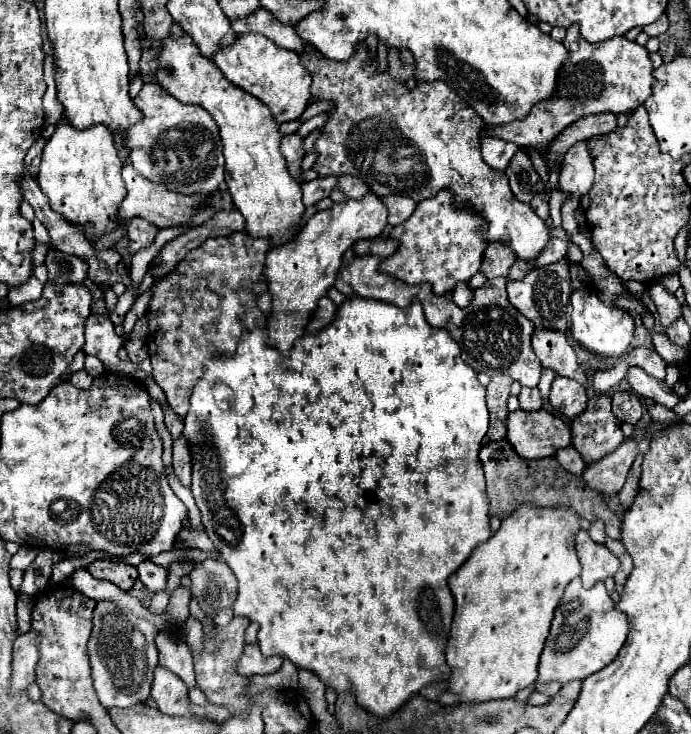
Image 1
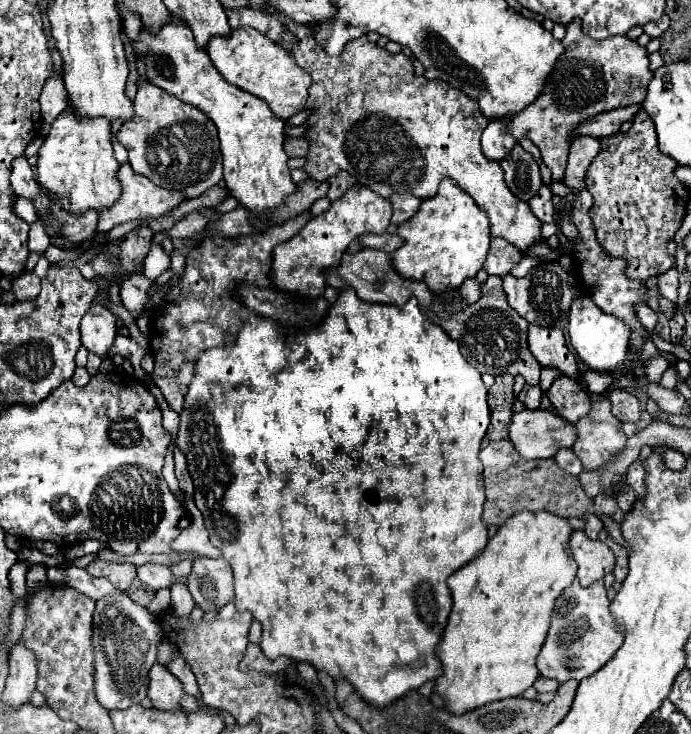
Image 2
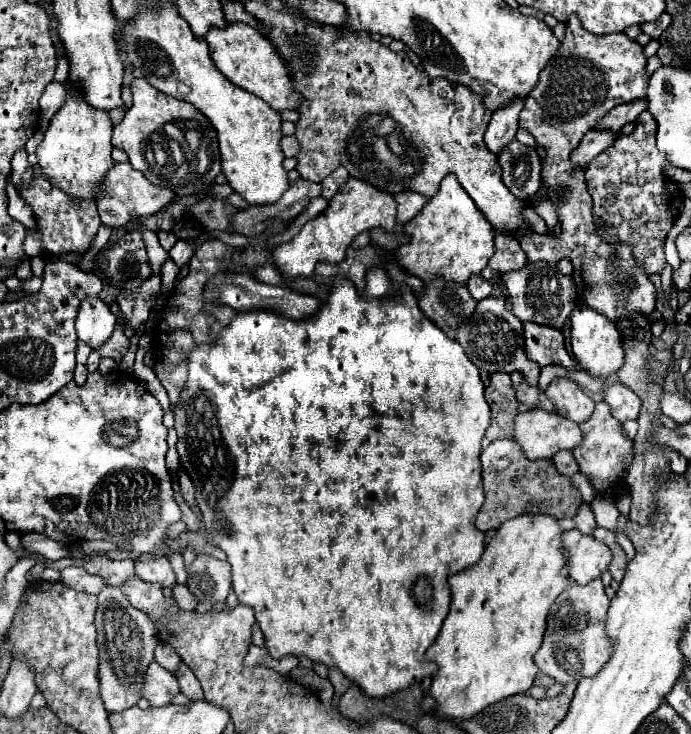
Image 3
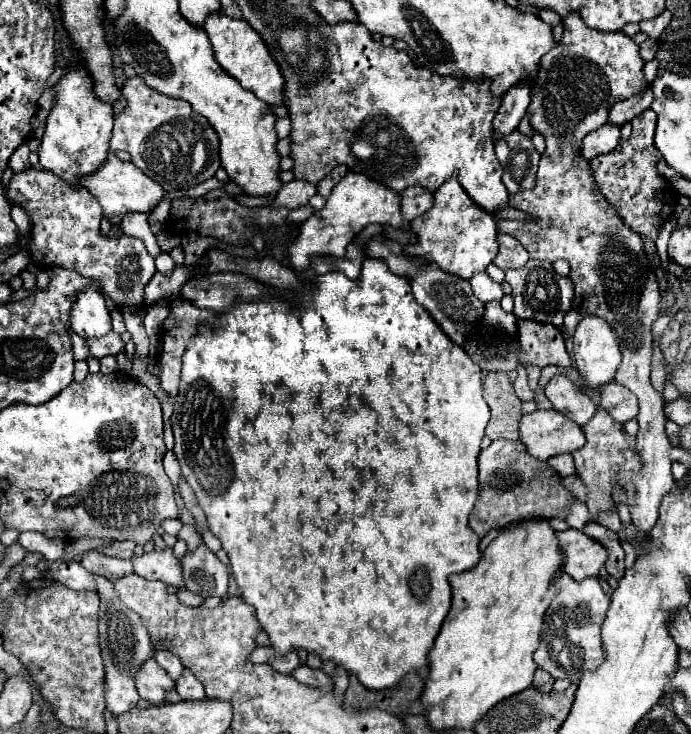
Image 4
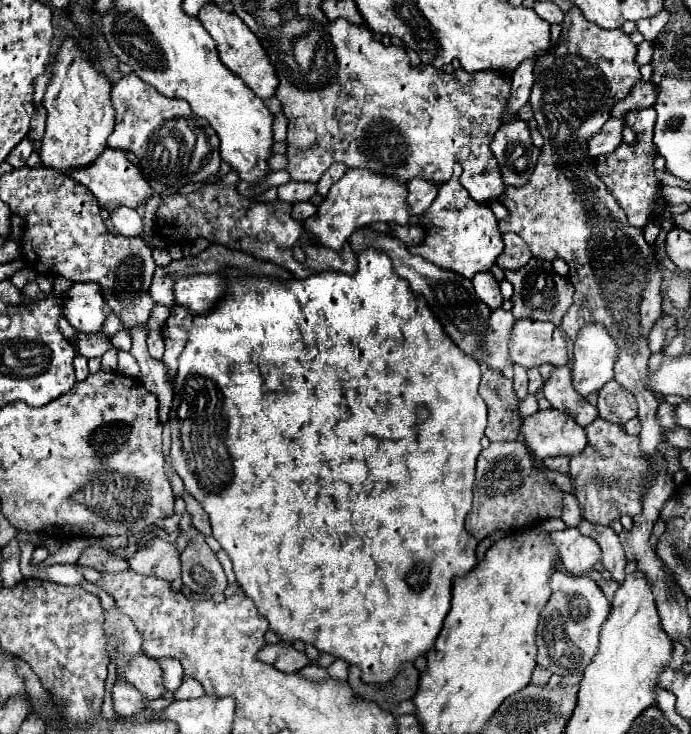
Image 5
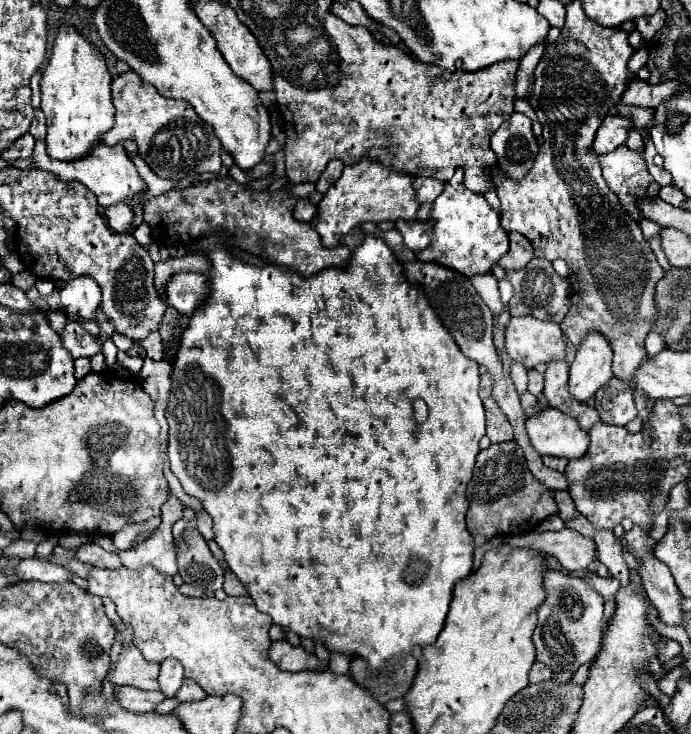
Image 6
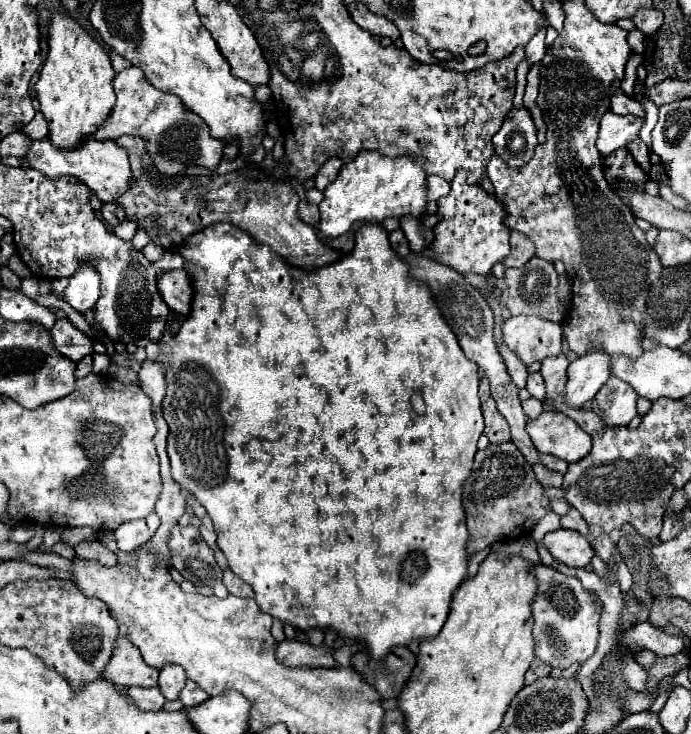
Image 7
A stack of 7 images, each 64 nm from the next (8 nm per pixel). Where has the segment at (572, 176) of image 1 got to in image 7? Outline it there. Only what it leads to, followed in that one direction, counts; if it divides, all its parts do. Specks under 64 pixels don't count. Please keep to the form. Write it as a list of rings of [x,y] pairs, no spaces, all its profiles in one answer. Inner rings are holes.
[[[606,112],[606,116],[600,120],[600,134],[598,134],[598,152],[602,156],[612,154],[618,148],[626,148],[632,140],[638,138],[640,128],[644,126],[644,118],[626,114],[618,116],[614,112]]]

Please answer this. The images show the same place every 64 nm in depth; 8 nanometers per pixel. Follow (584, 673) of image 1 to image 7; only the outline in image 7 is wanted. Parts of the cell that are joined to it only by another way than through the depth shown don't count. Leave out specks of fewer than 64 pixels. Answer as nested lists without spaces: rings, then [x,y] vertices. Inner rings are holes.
[[[536,566],[532,574],[538,584],[538,594],[532,602],[534,616],[534,642],[536,656],[554,668],[570,668],[574,662],[588,660],[598,644],[598,620],[600,614],[592,604],[590,592],[580,586],[576,576],[566,576],[552,566]]]

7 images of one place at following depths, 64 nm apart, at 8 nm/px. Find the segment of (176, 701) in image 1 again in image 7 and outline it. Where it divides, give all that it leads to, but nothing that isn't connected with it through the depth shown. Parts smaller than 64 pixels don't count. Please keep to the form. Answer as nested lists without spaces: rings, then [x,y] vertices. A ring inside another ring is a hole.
[[[118,636],[116,646],[112,650],[110,662],[104,668],[104,678],[120,684],[120,686],[158,686],[158,670],[150,668],[138,648],[126,638]]]

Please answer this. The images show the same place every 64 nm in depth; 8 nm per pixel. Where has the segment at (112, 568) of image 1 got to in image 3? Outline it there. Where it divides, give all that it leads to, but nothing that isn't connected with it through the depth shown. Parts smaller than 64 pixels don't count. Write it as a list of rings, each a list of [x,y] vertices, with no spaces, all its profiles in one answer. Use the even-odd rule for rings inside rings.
[[[96,554],[84,564],[84,570],[90,574],[102,576],[106,580],[106,584],[120,586],[120,584],[124,584],[124,580],[134,576],[134,562],[130,558],[110,560],[104,554]]]

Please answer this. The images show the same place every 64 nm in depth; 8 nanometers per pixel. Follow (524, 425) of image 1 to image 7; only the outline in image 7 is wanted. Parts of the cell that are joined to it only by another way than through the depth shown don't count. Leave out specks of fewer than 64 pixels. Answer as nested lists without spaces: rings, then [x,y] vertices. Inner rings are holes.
[[[542,412],[536,420],[528,420],[526,432],[538,452],[552,454],[568,464],[582,460],[592,450],[592,436],[562,412]]]

